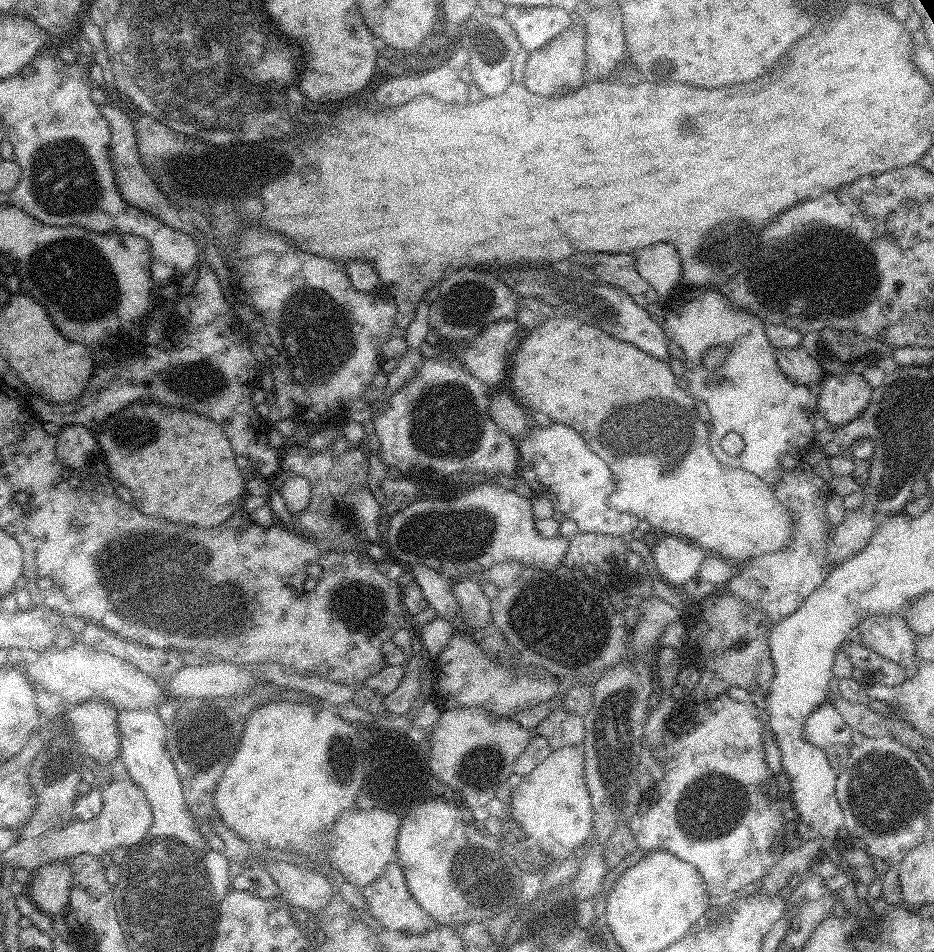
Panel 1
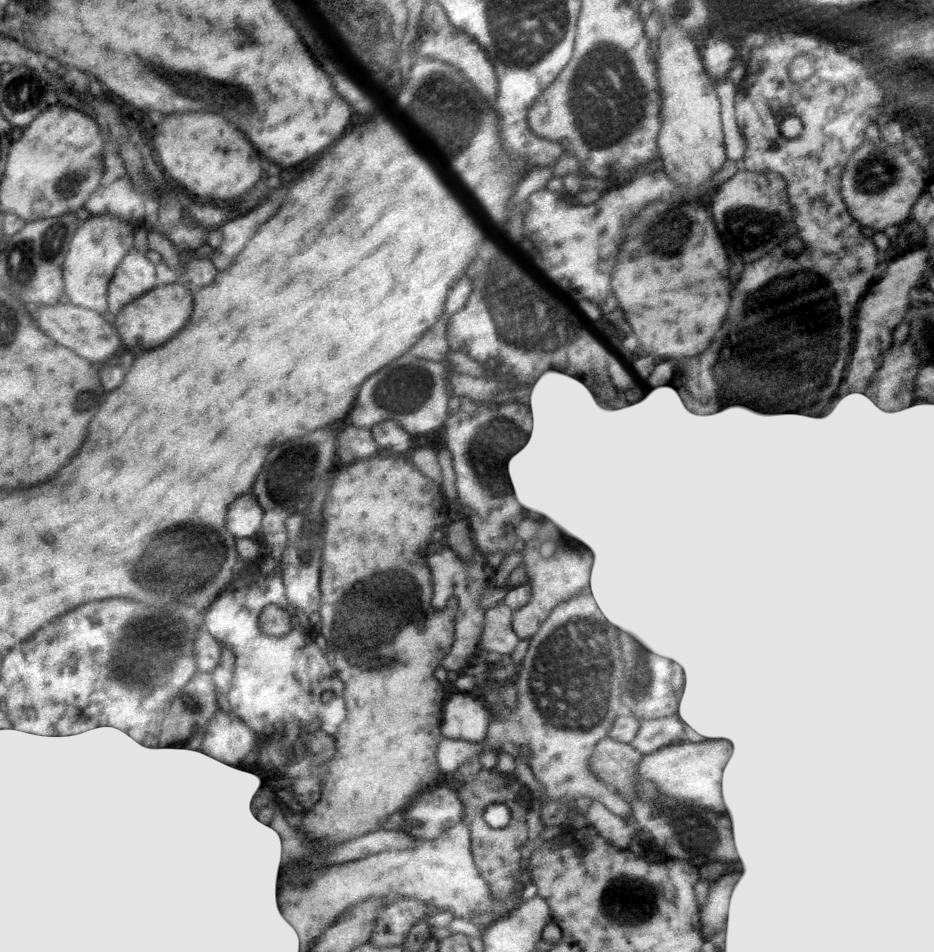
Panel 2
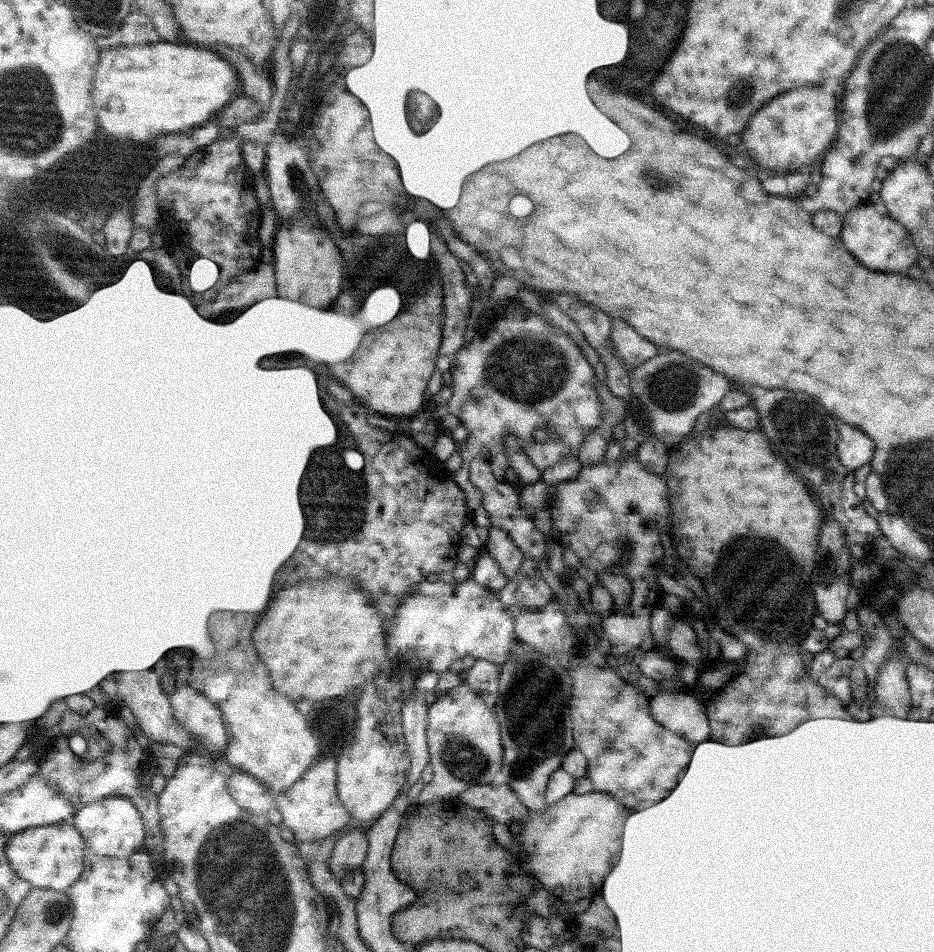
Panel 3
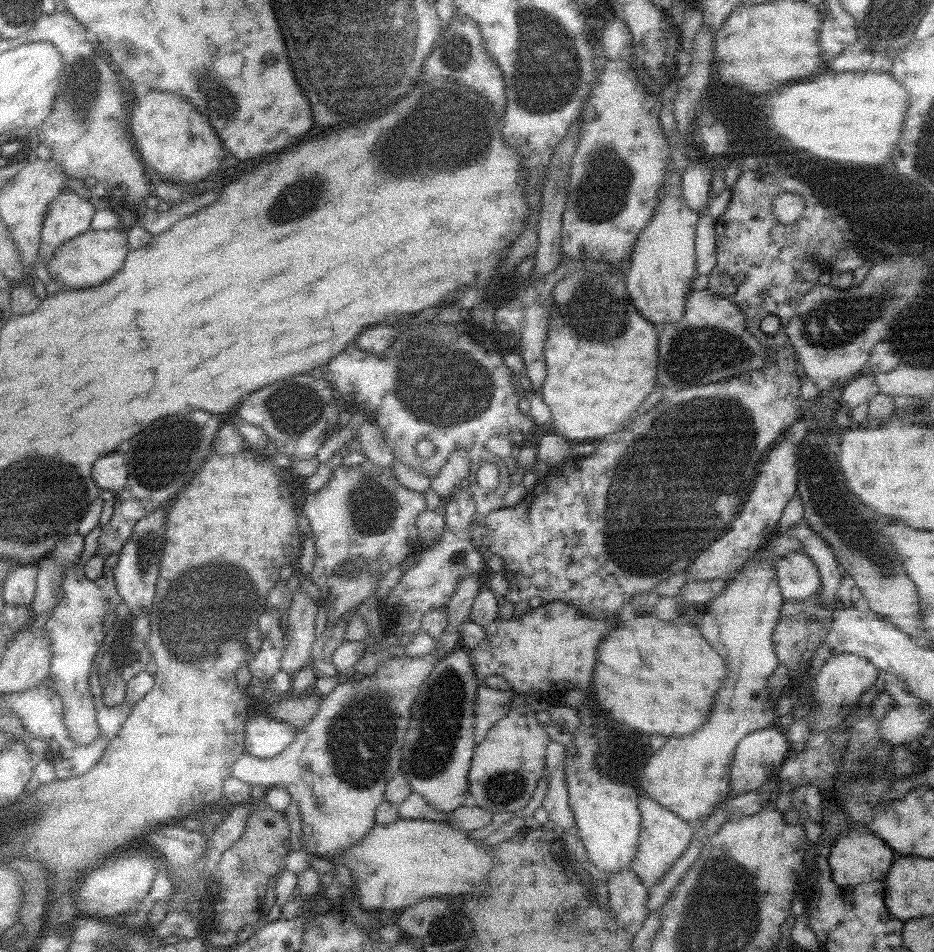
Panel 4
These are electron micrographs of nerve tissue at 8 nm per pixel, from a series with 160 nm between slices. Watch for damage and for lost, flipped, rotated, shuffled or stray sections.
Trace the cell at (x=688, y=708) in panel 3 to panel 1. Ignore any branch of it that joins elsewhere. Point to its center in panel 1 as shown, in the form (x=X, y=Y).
(x=678, y=561)

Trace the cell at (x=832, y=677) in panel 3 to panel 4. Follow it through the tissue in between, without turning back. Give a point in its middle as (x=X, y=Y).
(x=40, y=709)

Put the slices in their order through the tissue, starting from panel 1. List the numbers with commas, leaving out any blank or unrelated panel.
1, 2, 4, 3

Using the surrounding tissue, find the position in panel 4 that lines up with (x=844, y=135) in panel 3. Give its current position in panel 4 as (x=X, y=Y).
(x=132, y=152)

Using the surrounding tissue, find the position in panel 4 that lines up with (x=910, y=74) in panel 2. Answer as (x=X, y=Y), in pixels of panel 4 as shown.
(x=882, y=249)

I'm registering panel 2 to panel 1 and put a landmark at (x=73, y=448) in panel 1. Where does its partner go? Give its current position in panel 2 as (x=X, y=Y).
(x=735, y=195)

